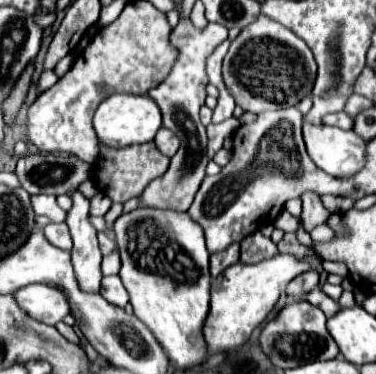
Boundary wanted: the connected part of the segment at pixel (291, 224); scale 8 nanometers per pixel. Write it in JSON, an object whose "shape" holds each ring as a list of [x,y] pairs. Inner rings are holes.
{"shape":[[[285,209],[279,213],[279,217],[273,221],[273,225],[277,227],[277,229],[281,229],[281,231],[291,231],[291,233],[295,233],[297,231],[297,227],[299,227],[299,219],[297,217],[291,217],[291,213],[287,213]]]}

